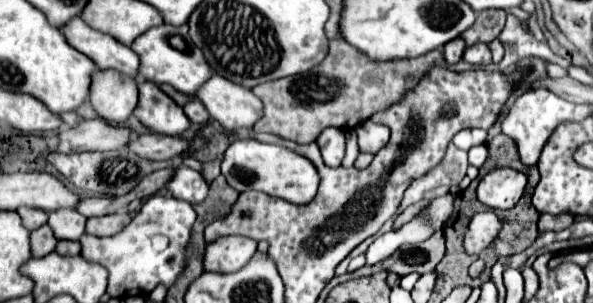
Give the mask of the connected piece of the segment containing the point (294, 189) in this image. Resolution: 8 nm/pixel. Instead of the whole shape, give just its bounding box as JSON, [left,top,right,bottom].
[222,138,320,204]

